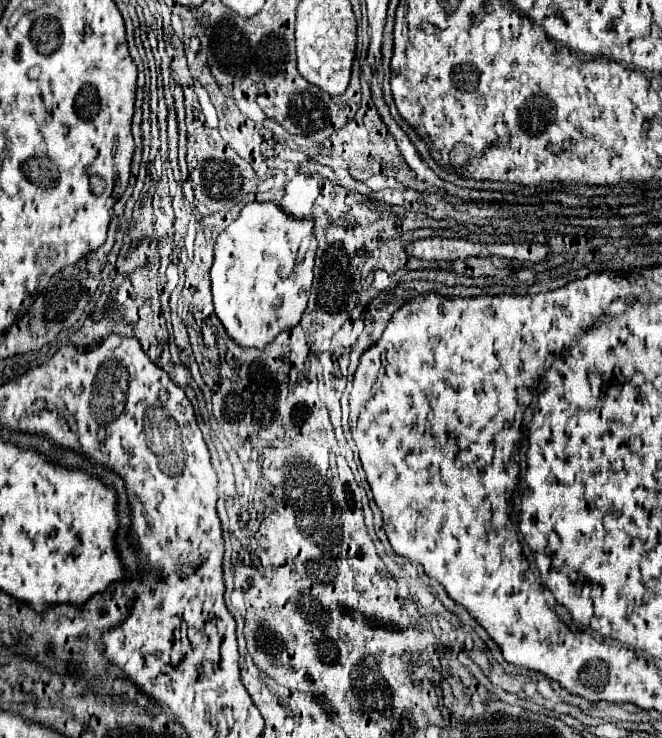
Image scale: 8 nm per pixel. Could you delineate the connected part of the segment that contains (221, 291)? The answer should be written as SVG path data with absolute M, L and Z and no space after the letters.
M249 202L243 206L239 218L231 222L217 238L215 262L211 266L211 292L215 314L225 326L227 334L243 348L263 348L277 334L291 330L299 324L311 282L313 282L313 260L317 252L317 238L313 234L313 218L297 220L285 214L273 202Z

